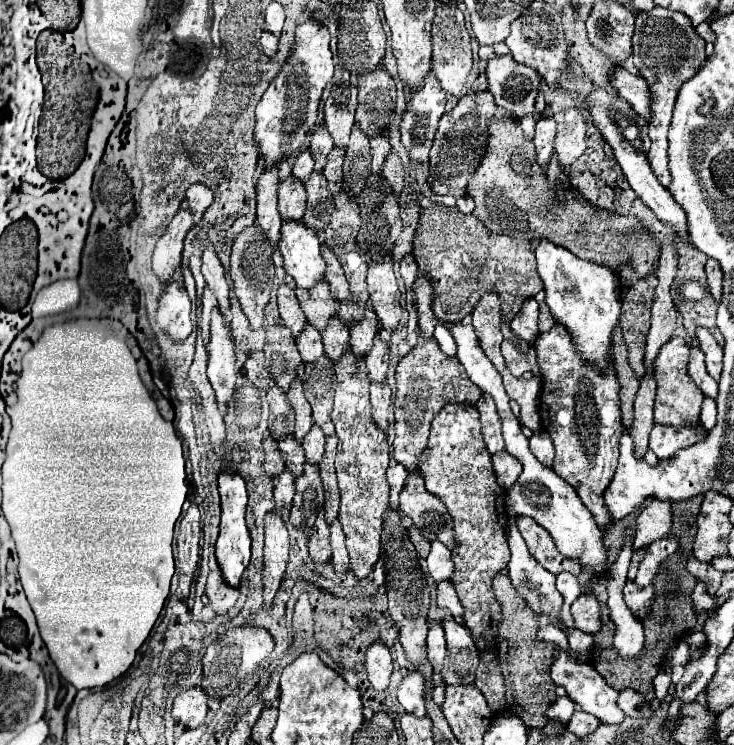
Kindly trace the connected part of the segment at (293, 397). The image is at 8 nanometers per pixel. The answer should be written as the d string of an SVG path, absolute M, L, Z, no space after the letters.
M299 378L293 380L287 396L289 396L289 402L291 402L293 410L295 410L295 434L293 436L295 436L297 442L303 442L305 434L313 426L313 418L311 418L311 406L309 406L305 394L303 394L303 386L301 386Z

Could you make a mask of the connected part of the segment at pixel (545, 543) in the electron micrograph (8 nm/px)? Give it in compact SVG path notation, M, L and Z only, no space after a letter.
M517 518L515 520L523 540L527 542L529 546L529 552L531 556L549 572L553 574L561 574L561 572L571 572L575 576L579 576L581 572L581 566L579 562L571 560L571 558L565 558L553 544L551 536L547 536L547 532L543 532L543 528L539 528L531 518Z

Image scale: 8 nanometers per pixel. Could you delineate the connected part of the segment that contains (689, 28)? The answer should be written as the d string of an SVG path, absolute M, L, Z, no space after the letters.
M655 6L651 12L637 12L633 34L633 58L635 68L647 80L651 92L655 92L655 120L651 120L649 124L649 162L657 180L667 188L671 184L671 174L667 168L667 130L671 124L671 112L681 84L693 78L707 60L705 40L695 32L691 20L685 14Z

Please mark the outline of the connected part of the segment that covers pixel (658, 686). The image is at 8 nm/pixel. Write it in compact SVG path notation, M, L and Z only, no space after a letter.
M665 668L665 670L661 670L661 672L655 676L655 680L653 680L655 696L657 696L657 700L659 700L659 702L663 702L663 700L665 700L669 686L671 686L671 670L669 670L669 668Z

